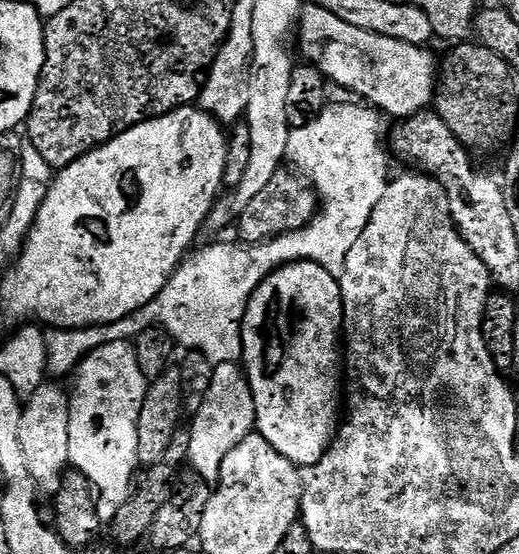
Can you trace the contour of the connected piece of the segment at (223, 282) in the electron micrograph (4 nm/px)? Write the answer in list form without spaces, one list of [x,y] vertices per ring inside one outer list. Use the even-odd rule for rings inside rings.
[[[351,102],[355,104],[335,104],[324,108],[322,114],[313,122],[309,122],[300,128],[290,129],[288,134],[288,150],[286,159],[295,163],[294,167],[309,181],[312,188],[315,190],[317,197],[317,211],[315,217],[309,221],[304,228],[298,228],[295,232],[287,232],[283,236],[274,236],[271,240],[265,240],[262,244],[253,244],[250,246],[238,246],[239,248],[207,248],[204,252],[199,252],[195,257],[184,259],[180,264],[179,269],[171,275],[171,281],[165,286],[165,290],[161,290],[161,294],[157,294],[157,298],[153,298],[153,302],[149,302],[145,306],[141,306],[141,310],[137,310],[133,314],[129,314],[125,318],[121,318],[112,324],[99,324],[95,328],[78,328],[78,329],[50,329],[46,334],[46,368],[48,377],[55,380],[61,380],[61,377],[67,375],[69,372],[74,373],[82,360],[97,350],[101,346],[109,346],[109,342],[121,342],[122,340],[130,341],[132,338],[139,336],[147,328],[160,327],[164,332],[171,335],[171,339],[183,344],[187,348],[192,348],[195,352],[200,352],[212,365],[221,363],[239,362],[243,359],[243,315],[247,309],[249,298],[257,290],[257,286],[263,281],[268,274],[275,272],[278,268],[284,268],[287,264],[292,264],[298,260],[308,260],[314,264],[320,264],[325,270],[329,270],[329,274],[339,277],[345,270],[345,262],[349,258],[349,250],[353,250],[353,245],[357,242],[357,238],[361,238],[361,230],[365,230],[365,226],[369,226],[369,218],[373,218],[373,210],[377,210],[377,202],[381,202],[381,198],[385,194],[389,183],[389,175],[387,176],[387,152],[383,149],[383,140],[385,144],[385,132],[383,136],[383,120],[384,117],[380,115],[376,109],[370,106],[364,106],[359,102]]]

